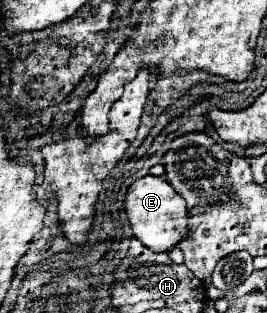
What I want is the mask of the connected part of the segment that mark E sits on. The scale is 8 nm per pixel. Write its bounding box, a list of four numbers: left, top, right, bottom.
[124,174,186,252]

